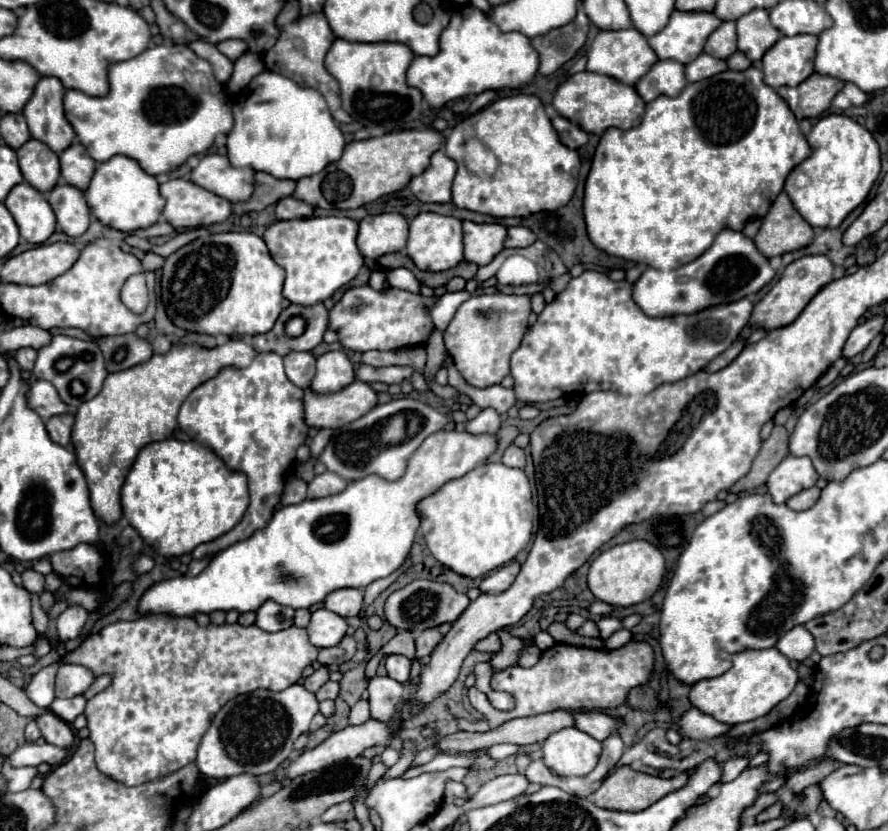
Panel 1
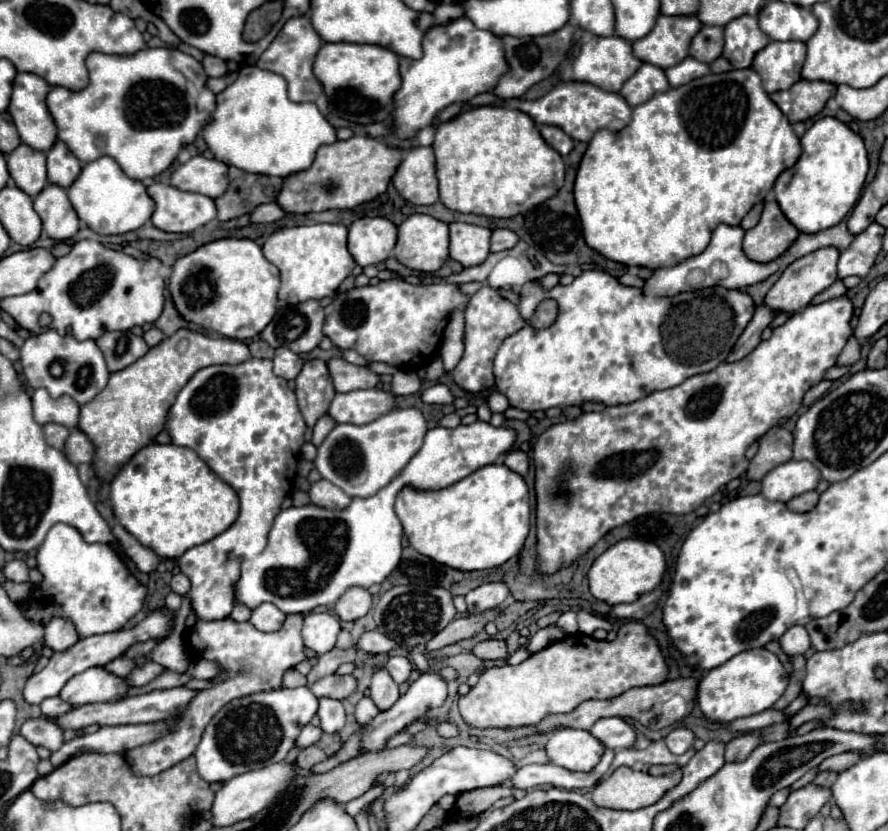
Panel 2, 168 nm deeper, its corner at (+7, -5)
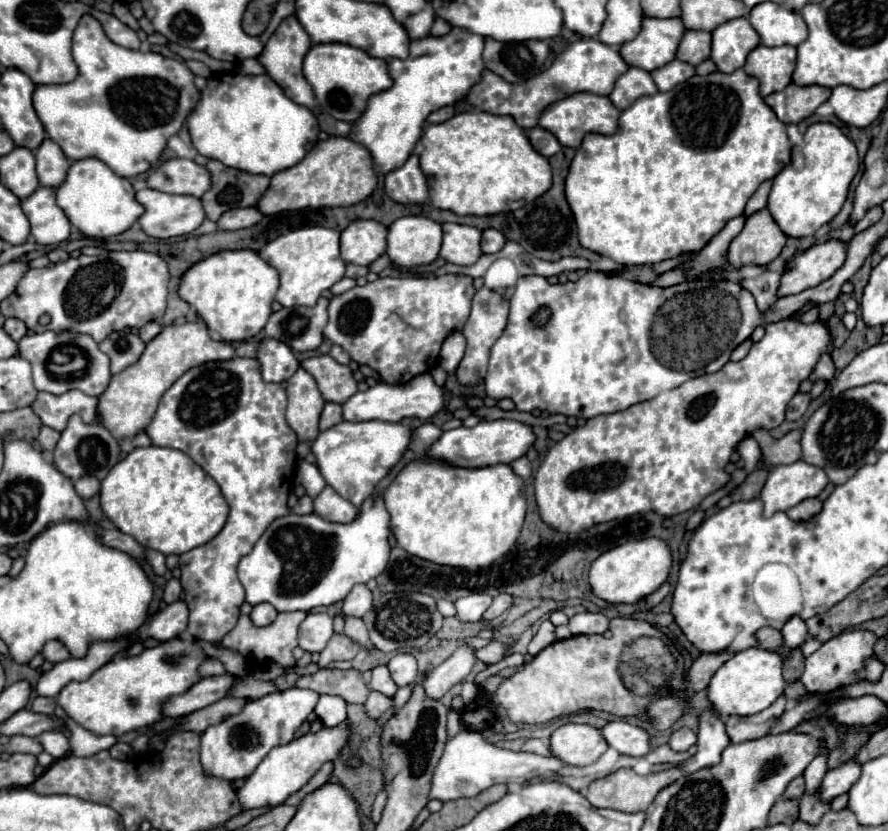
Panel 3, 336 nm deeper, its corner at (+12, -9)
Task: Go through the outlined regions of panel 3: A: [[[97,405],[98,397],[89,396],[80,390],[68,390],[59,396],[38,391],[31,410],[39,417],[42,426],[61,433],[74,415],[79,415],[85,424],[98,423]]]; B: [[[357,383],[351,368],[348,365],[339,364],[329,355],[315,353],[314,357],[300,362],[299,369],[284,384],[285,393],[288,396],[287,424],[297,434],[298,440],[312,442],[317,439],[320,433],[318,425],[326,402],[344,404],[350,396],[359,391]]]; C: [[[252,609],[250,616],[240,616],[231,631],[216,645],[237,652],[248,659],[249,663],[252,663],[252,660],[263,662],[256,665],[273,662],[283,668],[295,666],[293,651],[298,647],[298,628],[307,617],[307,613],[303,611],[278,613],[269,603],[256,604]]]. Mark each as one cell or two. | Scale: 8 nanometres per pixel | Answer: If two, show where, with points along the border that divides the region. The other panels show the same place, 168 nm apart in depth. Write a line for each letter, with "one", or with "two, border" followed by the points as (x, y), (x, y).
A: one
B: two, border (300, 367), (316, 382), (318, 390), (326, 401)
C: two, border (278, 613), (272, 622), (261, 626), (254, 625), (249, 619), (250, 616)

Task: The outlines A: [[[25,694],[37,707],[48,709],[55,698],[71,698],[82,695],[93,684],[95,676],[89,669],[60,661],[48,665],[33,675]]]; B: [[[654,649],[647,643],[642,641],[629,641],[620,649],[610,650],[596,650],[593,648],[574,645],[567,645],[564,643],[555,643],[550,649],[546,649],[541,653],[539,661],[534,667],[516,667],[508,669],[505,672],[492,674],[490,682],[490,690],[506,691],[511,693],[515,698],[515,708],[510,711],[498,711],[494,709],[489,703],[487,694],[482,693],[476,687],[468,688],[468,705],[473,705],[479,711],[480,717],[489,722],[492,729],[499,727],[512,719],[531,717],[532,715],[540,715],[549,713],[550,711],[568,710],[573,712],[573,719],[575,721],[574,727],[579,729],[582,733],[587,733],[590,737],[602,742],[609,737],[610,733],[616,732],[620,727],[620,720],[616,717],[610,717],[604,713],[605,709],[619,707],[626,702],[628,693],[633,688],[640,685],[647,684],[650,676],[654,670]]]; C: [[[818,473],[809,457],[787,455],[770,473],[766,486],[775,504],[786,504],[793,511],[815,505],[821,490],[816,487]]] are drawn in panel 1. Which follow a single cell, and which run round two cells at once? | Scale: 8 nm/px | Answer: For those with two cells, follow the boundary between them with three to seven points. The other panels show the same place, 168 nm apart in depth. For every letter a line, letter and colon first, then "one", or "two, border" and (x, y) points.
A: two, border (60, 662), (57, 665), (53, 682), (53, 690), (56, 697)
B: two, border (603, 711), (601, 709), (593, 709), (576, 710), (573, 712)
C: two, border (814, 486), (797, 492), (786, 503)

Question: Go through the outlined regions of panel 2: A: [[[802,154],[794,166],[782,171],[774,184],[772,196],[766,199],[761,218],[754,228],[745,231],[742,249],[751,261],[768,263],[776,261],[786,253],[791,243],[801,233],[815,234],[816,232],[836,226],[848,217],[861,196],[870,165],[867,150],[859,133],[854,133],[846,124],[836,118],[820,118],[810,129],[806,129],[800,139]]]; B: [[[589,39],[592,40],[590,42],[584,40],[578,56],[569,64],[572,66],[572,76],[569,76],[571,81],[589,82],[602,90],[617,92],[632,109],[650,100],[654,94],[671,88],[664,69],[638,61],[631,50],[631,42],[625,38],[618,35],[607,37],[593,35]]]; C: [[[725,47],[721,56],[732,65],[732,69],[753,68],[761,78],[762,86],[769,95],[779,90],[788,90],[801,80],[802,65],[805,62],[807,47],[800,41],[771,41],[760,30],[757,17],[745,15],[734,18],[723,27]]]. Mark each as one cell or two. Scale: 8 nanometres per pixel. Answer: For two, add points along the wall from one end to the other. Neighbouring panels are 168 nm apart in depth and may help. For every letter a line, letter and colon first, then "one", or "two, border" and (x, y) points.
A: two, border (773, 197), (783, 215), (801, 232)
B: two, border (643, 63), (621, 85), (619, 92)
C: two, border (771, 41), (753, 56), (751, 66)

